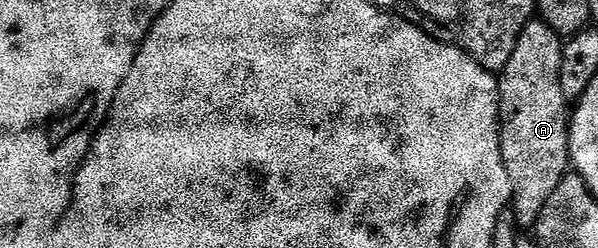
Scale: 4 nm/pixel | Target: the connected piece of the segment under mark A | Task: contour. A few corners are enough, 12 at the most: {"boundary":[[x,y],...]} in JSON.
{"boundary":[[524,25],[498,75],[519,228],[571,170],[563,36]]}

